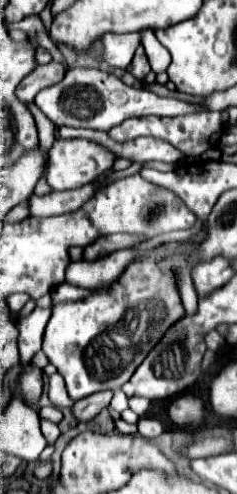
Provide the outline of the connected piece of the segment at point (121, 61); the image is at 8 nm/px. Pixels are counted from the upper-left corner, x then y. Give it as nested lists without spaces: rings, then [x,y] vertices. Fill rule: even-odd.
[[[107,33],[103,37],[103,59],[111,67],[127,69],[139,45],[141,45],[141,33],[127,33],[127,35]]]

